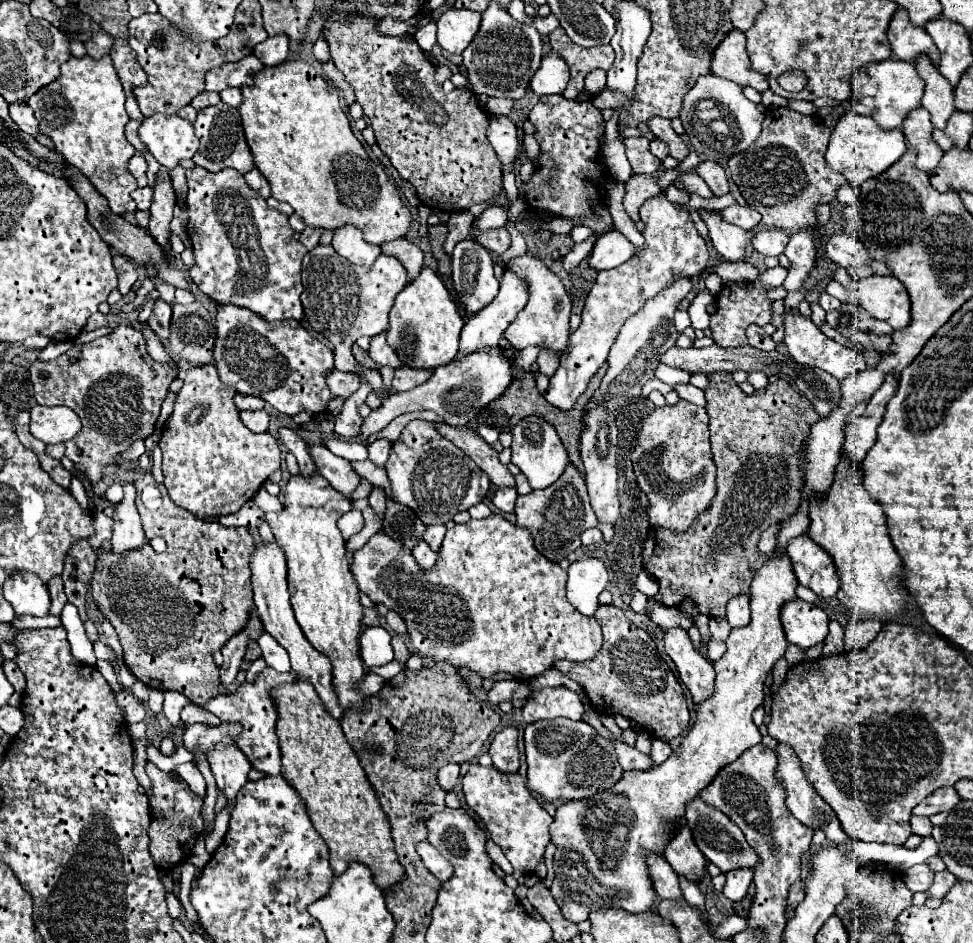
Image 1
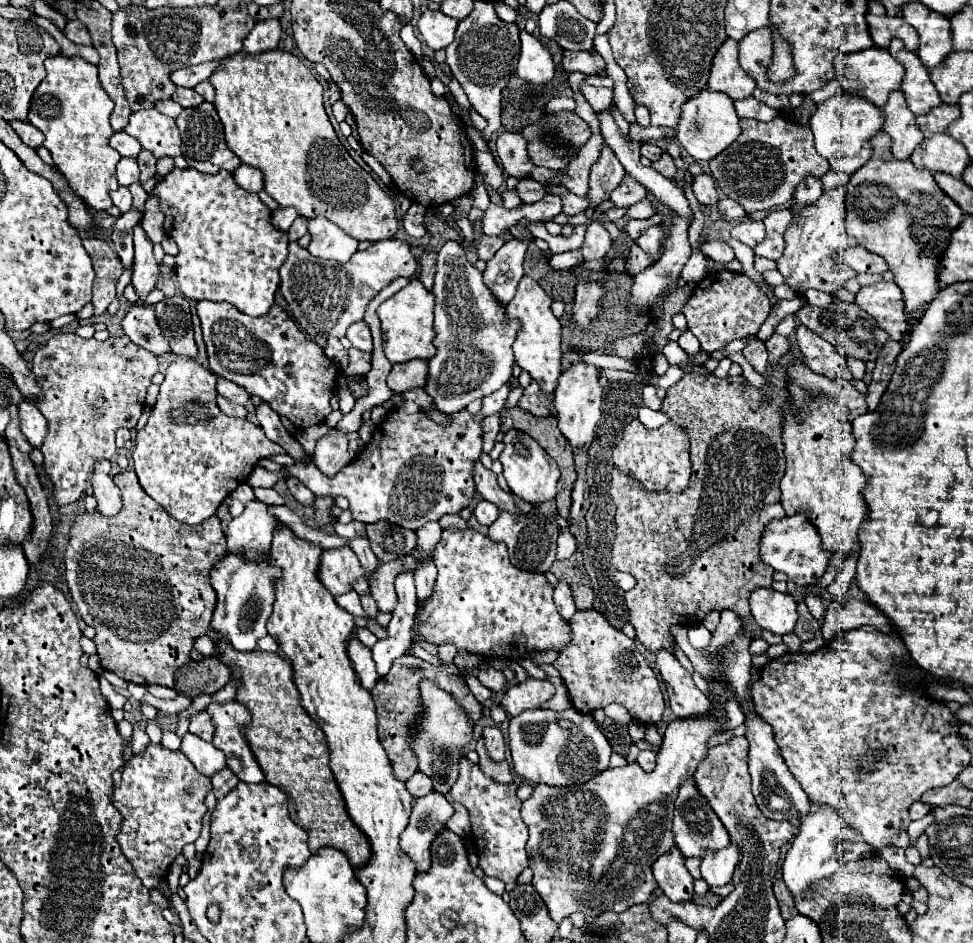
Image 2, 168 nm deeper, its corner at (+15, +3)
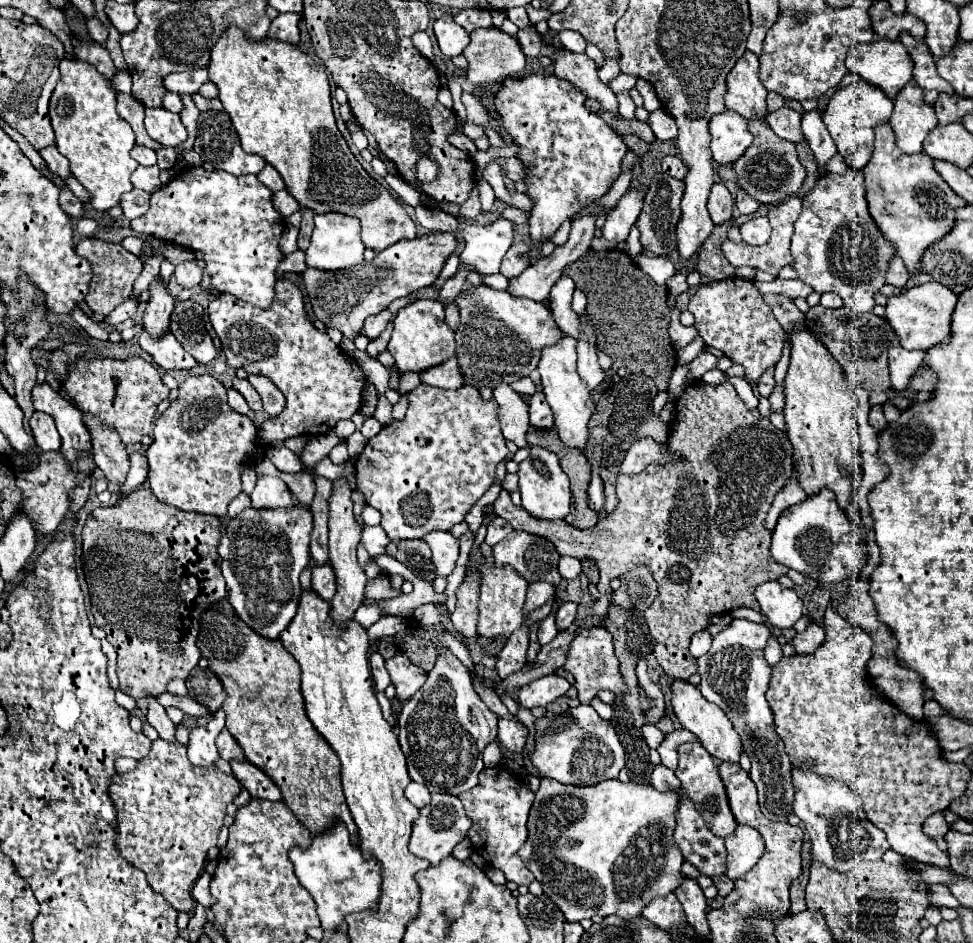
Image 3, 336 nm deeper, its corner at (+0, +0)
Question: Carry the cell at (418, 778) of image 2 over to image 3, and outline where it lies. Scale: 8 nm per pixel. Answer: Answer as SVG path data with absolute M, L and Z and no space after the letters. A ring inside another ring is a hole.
M412 782L412 784L406 788L404 794L406 794L406 798L408 798L414 806L418 806L418 808L424 808L426 804L430 804L430 790L424 788L424 784Z

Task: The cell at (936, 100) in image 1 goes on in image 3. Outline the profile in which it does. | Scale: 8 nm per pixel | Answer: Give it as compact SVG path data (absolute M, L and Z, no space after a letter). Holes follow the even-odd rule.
M908 32L900 34L900 42L908 48L908 54L912 56L912 62L914 62L914 80L924 90L926 104L932 106L936 102L938 94L942 94L942 92L952 94L952 86L944 78L938 76L934 56L930 54L928 46L924 42L916 42Z

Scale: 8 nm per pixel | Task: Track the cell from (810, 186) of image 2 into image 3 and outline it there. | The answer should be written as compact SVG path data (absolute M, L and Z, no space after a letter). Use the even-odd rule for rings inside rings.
M818 110L806 112L802 116L802 132L804 132L814 156L816 156L818 176L826 176L828 174L828 162L836 156L836 146L828 134Z

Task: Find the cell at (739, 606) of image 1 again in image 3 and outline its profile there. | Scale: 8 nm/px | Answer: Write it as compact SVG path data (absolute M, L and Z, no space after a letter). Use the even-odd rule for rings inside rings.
M732 620L732 624L714 636L708 654L698 658L698 672L702 676L700 692L706 700L718 704L732 720L742 738L742 746L750 756L750 776L758 786L758 802L768 820L784 822L792 812L794 784L792 762L784 752L784 744L774 728L772 710L764 698L770 682L770 666L764 660L764 648L770 640L770 628L750 620Z

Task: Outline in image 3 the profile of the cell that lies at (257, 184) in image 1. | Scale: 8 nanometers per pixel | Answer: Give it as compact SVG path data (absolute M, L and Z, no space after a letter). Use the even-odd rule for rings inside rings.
M266 164L266 168L258 174L258 180L260 180L264 186L268 186L272 192L278 192L278 190L284 188L284 180L282 180L280 174L276 172L276 168L272 168L270 164Z

